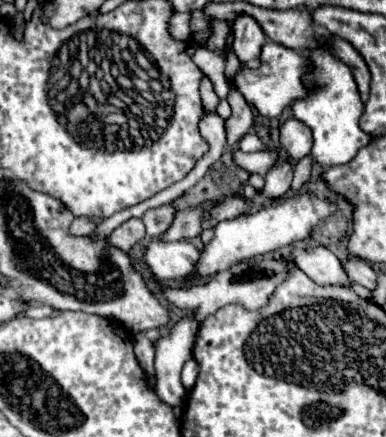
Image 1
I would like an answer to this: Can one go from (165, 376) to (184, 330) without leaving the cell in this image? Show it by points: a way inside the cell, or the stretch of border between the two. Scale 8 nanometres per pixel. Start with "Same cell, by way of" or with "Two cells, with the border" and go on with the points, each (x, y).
Same cell, by way of (171, 354)

